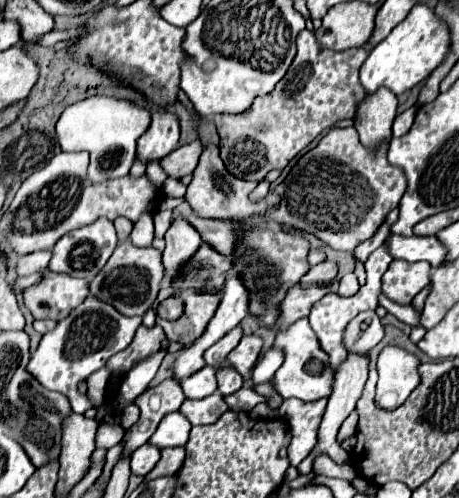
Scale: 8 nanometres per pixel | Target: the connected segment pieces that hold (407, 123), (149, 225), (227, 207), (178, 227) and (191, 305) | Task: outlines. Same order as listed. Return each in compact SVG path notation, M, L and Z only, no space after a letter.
M416 106L404 110L402 114L396 116L396 120L394 120L394 136L404 136L412 128L414 114L416 114Z
M142 216L138 222L134 222L134 228L130 232L130 242L136 246L150 246L154 240L154 222L148 216Z
M204 144L204 152L200 156L200 164L196 166L194 174L192 174L192 182L188 184L188 190L186 190L186 200L188 204L192 206L192 210L202 216L202 218L232 218L232 220L242 220L242 218L248 218L252 214L264 214L270 206L274 206L278 202L276 194L270 192L266 200L258 202L258 204L252 204L248 200L248 194L256 188L256 182L248 182L248 180L240 180L240 178L234 178L220 154L218 154L218 146L216 144Z
M176 216L164 240L166 240L166 248L162 262L166 268L166 276L172 278L178 272L178 266L182 266L198 250L202 238L198 238L198 230L194 230L194 226L190 226L188 220Z
M168 290L168 292L170 292L170 296L180 294L180 298L184 300L184 314L174 322L168 322L168 320L162 320L160 316L156 316L156 324L164 328L168 340L188 346L190 342L200 338L202 332L206 330L204 326L212 320L212 316L218 308L218 302L220 302L220 294L210 294L206 290L204 292Z

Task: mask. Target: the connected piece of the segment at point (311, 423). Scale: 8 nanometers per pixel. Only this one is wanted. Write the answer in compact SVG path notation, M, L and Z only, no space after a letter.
M288 398L280 404L278 412L282 418L288 414L288 422L292 428L292 442L288 446L290 466L298 466L314 448L316 432L326 408L326 398L314 402L298 402L298 398Z

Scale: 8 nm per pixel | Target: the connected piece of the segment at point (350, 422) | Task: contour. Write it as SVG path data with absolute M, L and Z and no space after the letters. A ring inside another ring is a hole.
M353 410L353 412L350 413L348 418L343 422L342 426L340 427L336 438L338 444L342 444L343 441L355 435L358 419L359 416L356 410Z

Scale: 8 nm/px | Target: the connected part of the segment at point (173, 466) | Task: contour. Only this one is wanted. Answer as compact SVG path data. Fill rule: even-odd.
M164 448L158 464L154 466L154 470L150 470L150 474L144 476L144 482L150 482L150 480L160 478L160 476L176 474L180 464L182 464L182 460L184 460L184 456L186 456L184 448Z

